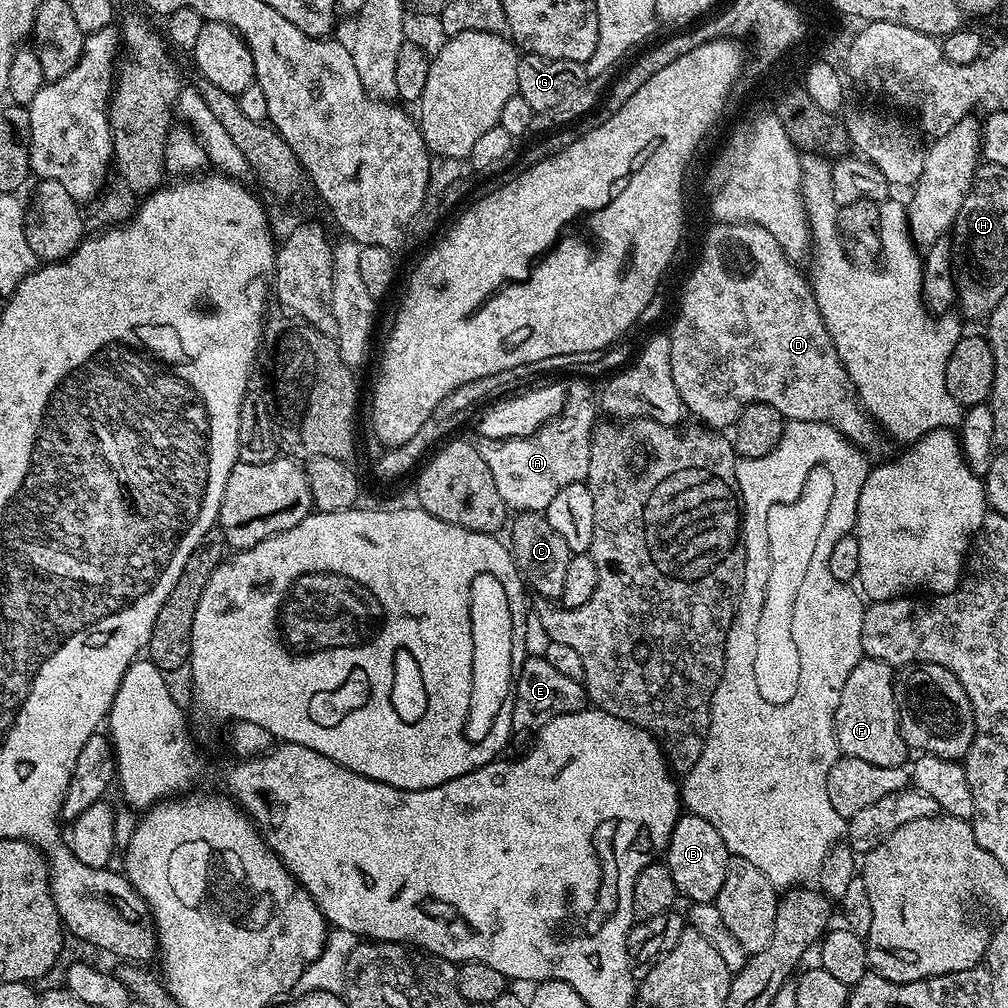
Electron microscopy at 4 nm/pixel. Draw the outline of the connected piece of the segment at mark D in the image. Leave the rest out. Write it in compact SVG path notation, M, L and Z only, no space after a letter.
M716 222L713 228L704 236L704 245L700 248L700 261L692 268L688 281L684 284L684 293L680 296L680 313L670 329L670 370L674 370L674 386L678 386L681 405L693 412L695 419L701 425L713 430L728 430L736 423L742 410L751 404L774 406L774 410L782 413L785 421L801 420L802 422L818 422L837 428L846 439L851 440L857 448L868 450L876 440L878 425L864 410L860 403L860 395L856 393L850 374L846 374L846 366L838 358L838 350L834 350L834 342L822 322L822 314L818 310L816 295L812 293L812 285L799 272L797 265L784 255L783 250L774 242L774 234L762 230L757 224L743 222Z

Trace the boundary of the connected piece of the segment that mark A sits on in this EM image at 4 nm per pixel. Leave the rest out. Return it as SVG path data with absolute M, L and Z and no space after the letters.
M573 379L567 385L564 408L532 436L497 440L483 449L486 466L494 474L494 486L498 486L508 509L543 513L558 490L587 481L592 434L598 423L598 392L588 384L587 379Z

